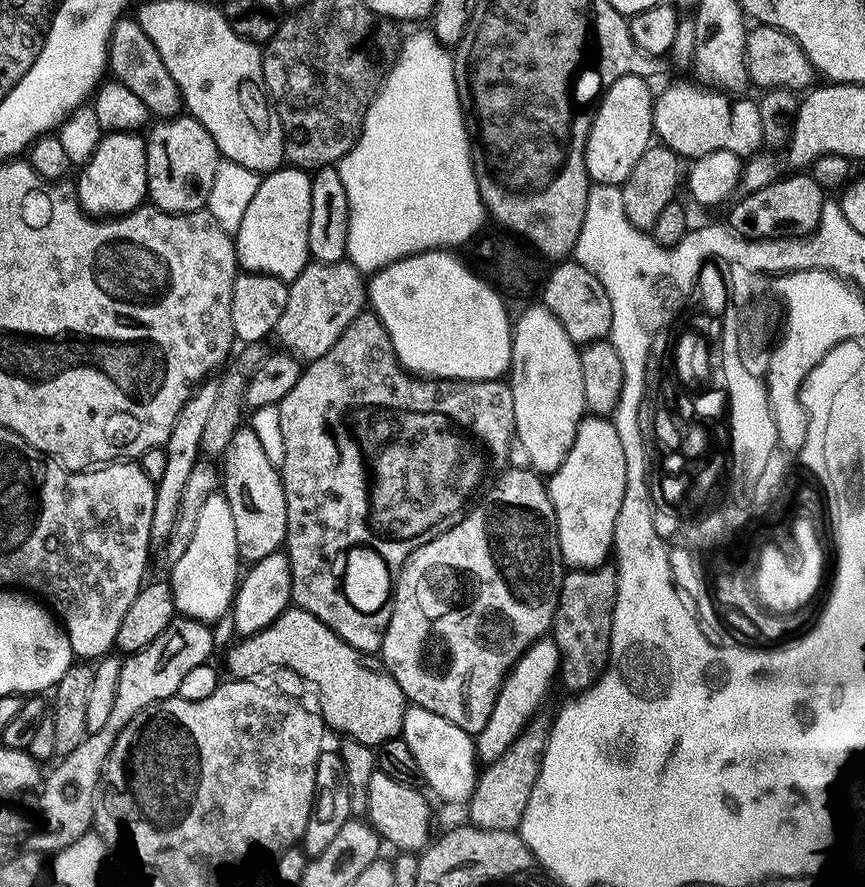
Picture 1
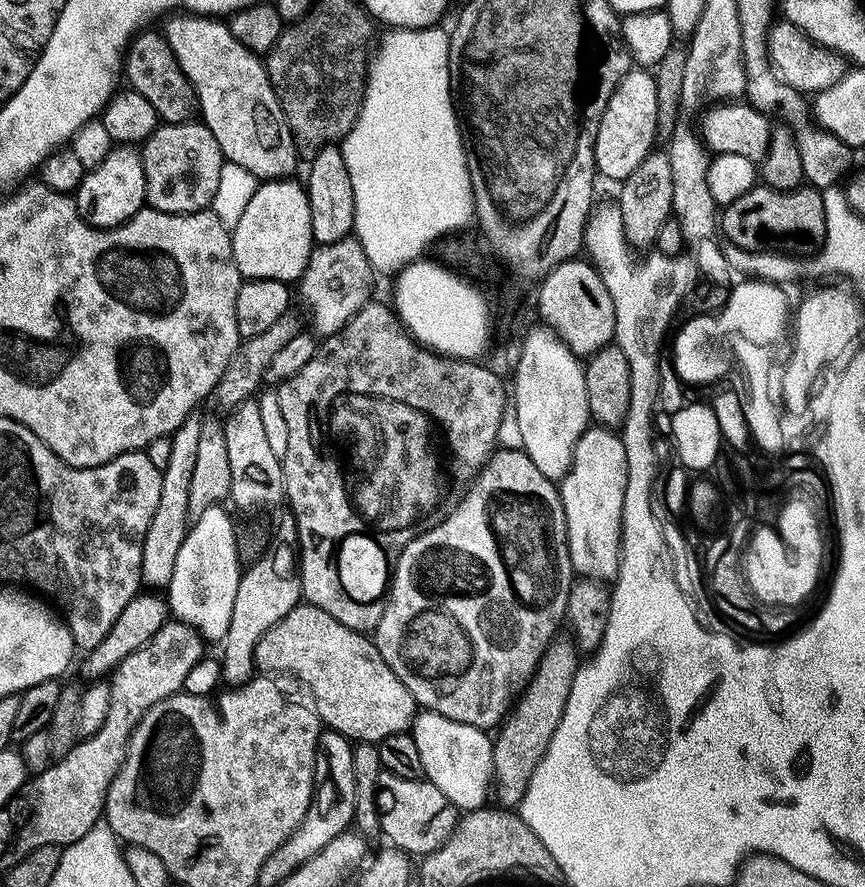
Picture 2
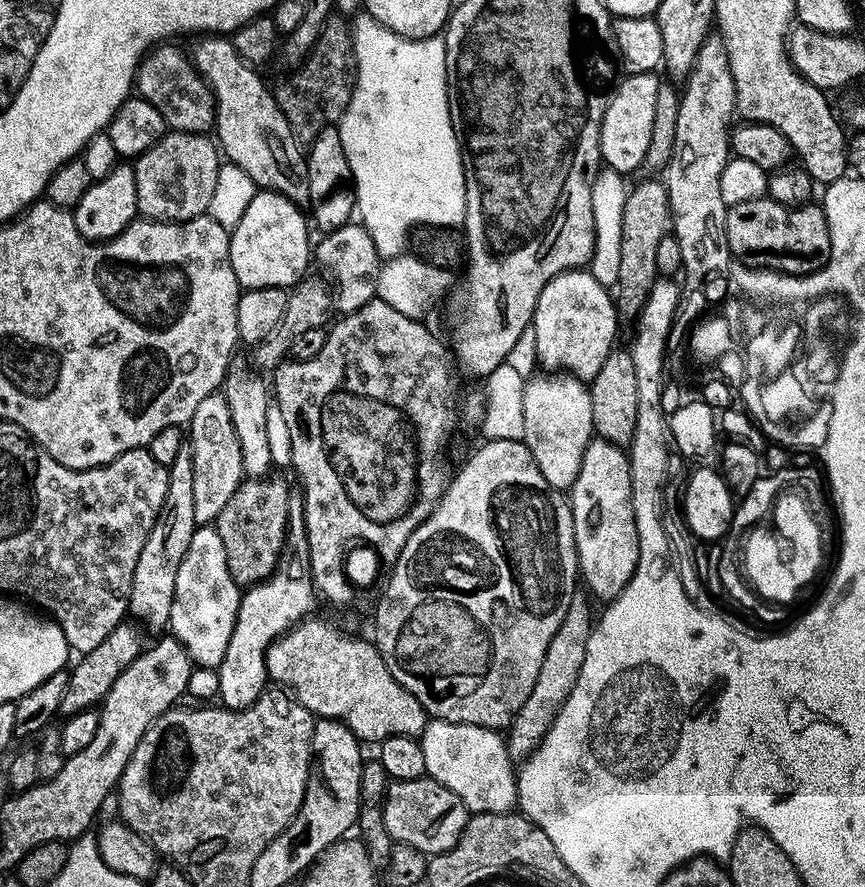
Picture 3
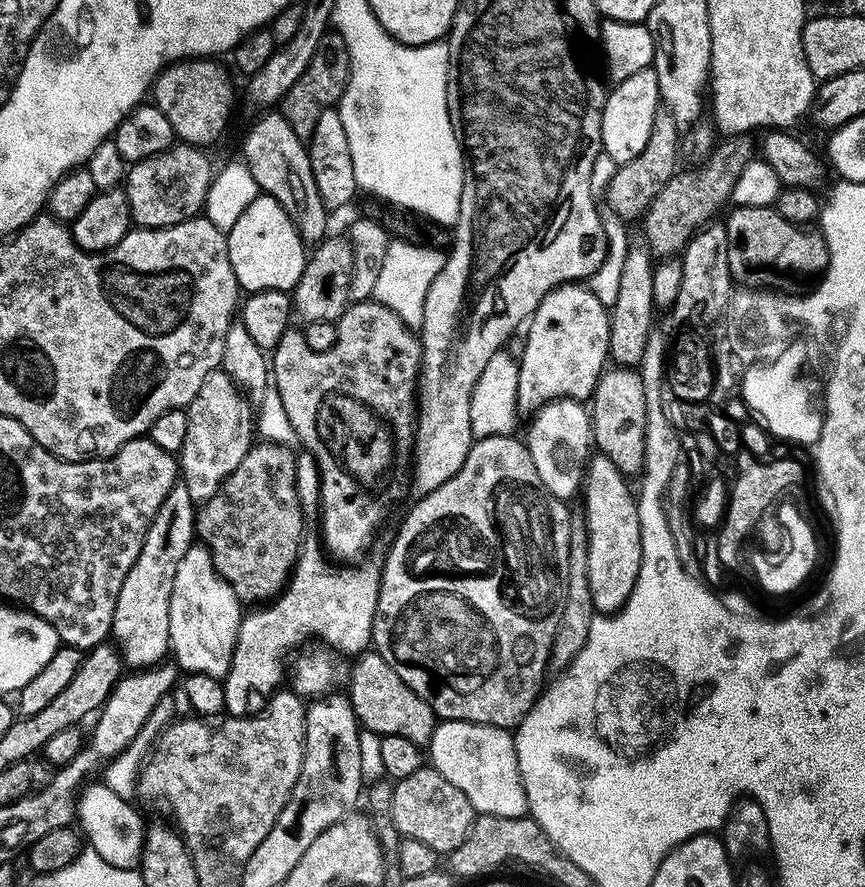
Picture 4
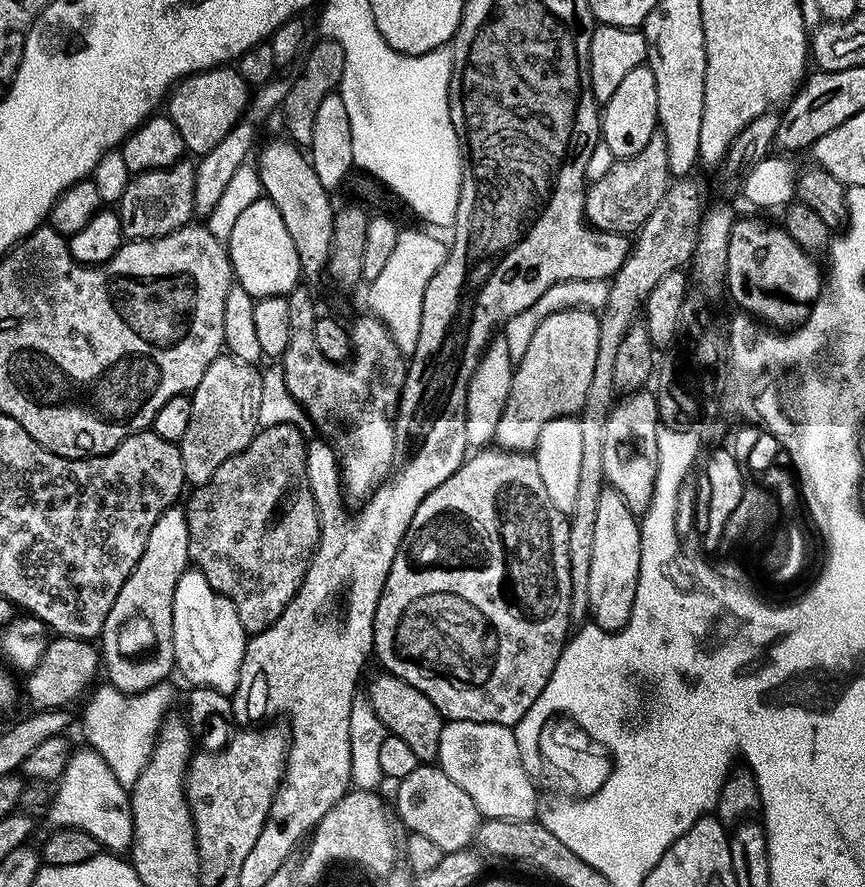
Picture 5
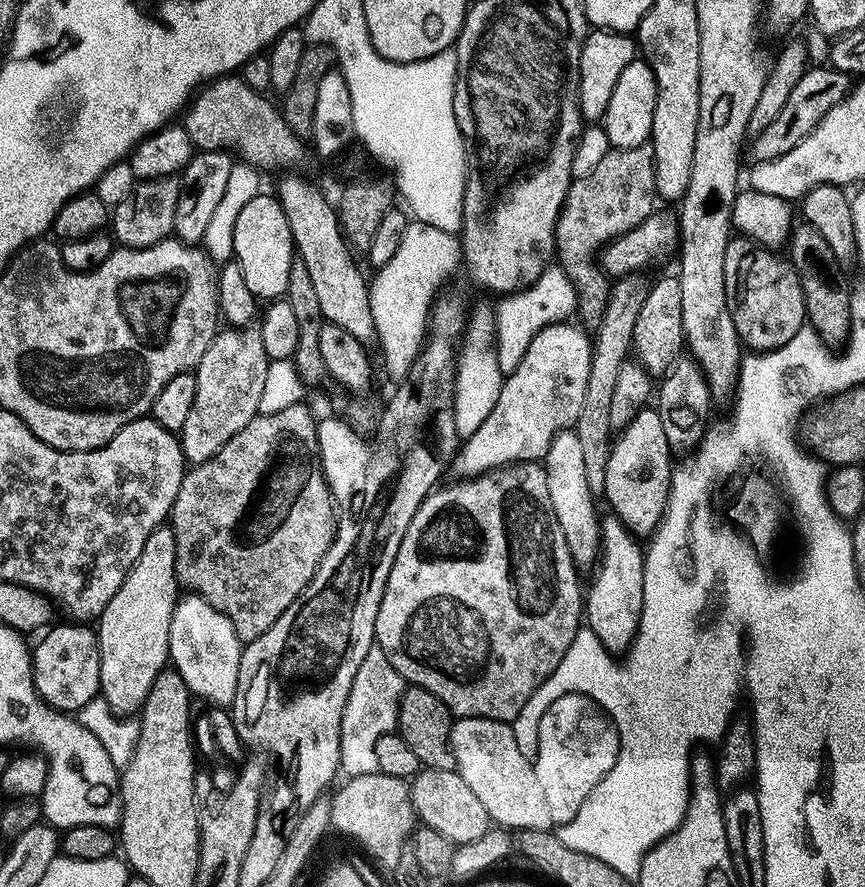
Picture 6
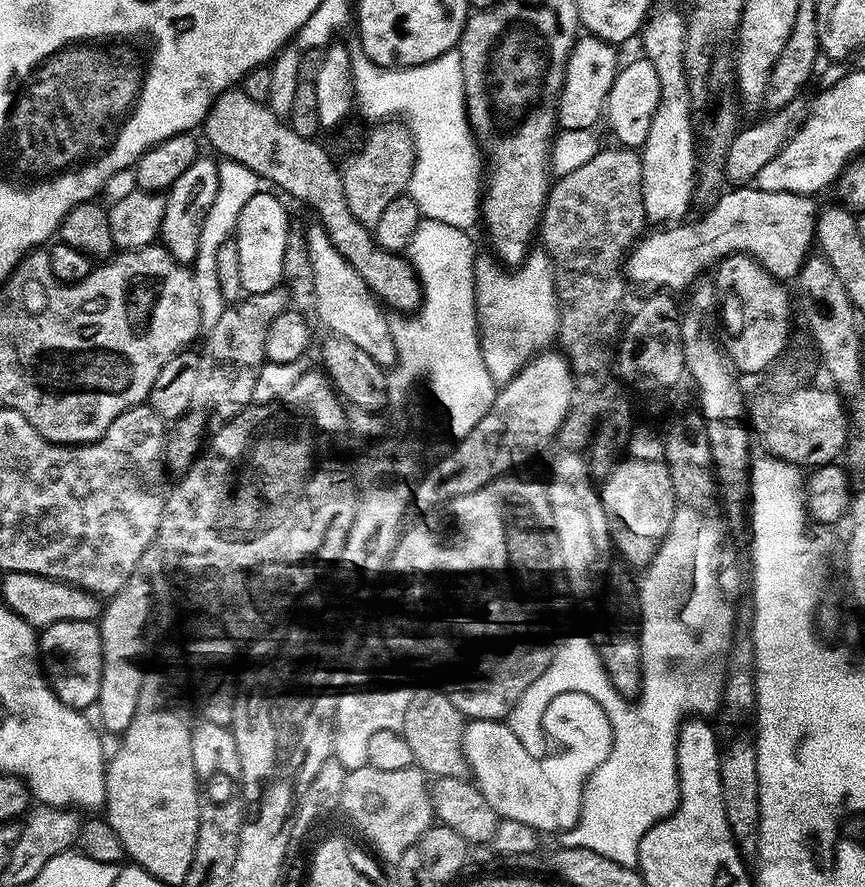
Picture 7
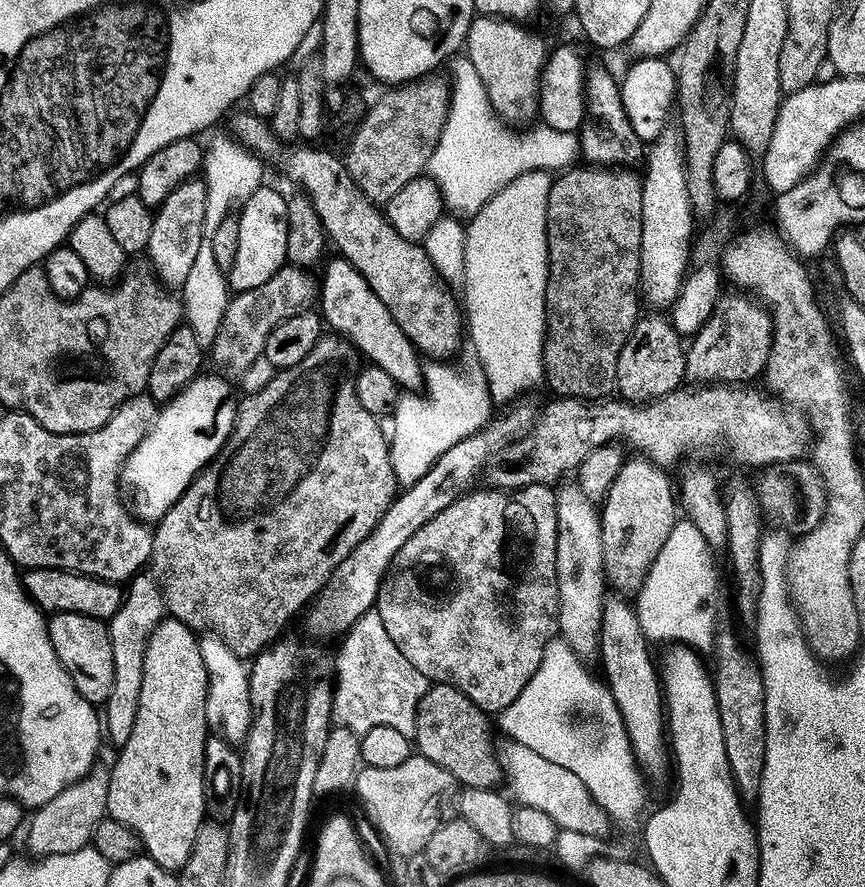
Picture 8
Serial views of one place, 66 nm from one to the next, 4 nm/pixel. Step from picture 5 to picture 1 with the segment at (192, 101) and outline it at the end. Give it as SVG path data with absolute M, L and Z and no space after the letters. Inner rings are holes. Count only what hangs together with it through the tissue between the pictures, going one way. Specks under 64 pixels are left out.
M130 16L120 18L112 28L108 40L108 68L120 84L129 87L145 103L148 112L157 119L172 119L183 109L181 92L177 83L166 70L166 64L158 53L157 47L137 21Z

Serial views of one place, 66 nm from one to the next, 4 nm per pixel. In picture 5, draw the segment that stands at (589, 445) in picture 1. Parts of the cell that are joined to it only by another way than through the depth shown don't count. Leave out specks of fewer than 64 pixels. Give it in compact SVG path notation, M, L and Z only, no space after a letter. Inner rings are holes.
M608 486L605 487L602 498L598 498L598 519L594 522L594 550L590 550L590 613L591 623L597 624L599 628L604 628L608 632L615 632L626 626L626 622L630 618L630 614L634 610L634 598L638 590L638 574L640 573L640 520L637 513L630 510L630 506L626 506L626 502L622 498L622 494L618 494L616 489Z

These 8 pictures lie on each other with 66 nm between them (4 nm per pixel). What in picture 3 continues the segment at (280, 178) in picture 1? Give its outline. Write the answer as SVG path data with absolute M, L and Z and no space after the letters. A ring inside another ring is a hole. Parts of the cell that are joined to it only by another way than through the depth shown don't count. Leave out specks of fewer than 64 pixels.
M257 191L256 197L250 202L250 206L246 206L246 214L242 214L238 226L231 229L228 238L230 242L230 266L234 266L234 274L238 278L241 289L282 288L288 290L293 284L304 279L309 271L308 260L310 264L310 244L308 248L310 224L305 213L303 216L300 212L303 212L301 205L296 204L290 198L286 198L281 192Z

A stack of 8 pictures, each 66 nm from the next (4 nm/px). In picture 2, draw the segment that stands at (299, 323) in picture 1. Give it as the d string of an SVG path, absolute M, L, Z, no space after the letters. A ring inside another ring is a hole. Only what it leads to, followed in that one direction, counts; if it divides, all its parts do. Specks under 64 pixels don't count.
M349 236L337 243L317 245L298 281L298 300L308 307L308 312L312 315L311 331L320 338L340 332L348 320L354 318L373 299L372 279L372 267L356 237Z

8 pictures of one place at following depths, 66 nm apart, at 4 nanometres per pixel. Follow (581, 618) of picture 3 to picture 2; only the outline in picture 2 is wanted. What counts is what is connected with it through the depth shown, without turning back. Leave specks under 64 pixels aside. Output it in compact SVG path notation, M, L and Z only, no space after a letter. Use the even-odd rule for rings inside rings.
M553 639L548 645L536 672L528 681L528 687L515 701L512 711L492 740L492 788L494 800L497 800L495 803L501 809L515 809L524 801L530 778L538 762L542 762L550 746L550 738L554 738L554 730L558 730L558 722L562 722L566 698L570 698L570 686L574 686L582 656L571 639L560 639Z

